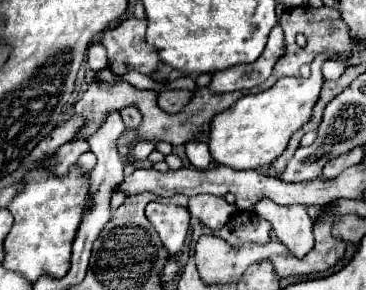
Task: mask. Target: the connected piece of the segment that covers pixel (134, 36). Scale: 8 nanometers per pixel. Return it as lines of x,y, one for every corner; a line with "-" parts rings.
126,18
116,28
104,32
102,44
108,50
108,62
114,74
122,76
130,70
152,74
158,68
160,56
156,48
146,42
144,32
144,18

